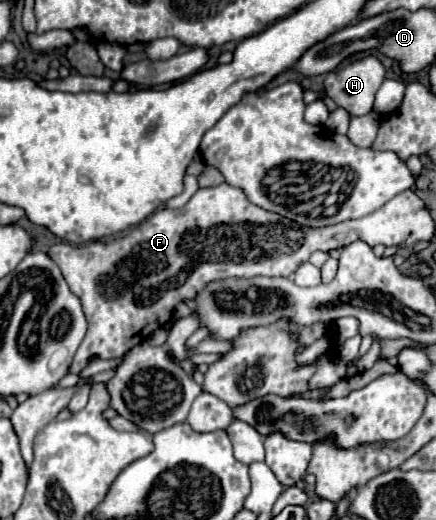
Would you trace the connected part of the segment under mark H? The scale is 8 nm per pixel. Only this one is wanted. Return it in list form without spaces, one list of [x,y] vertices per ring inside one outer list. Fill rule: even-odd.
[[[369,54],[361,60],[347,62],[329,72],[323,86],[325,94],[351,116],[363,116],[371,112],[375,92],[385,80],[383,62]]]

